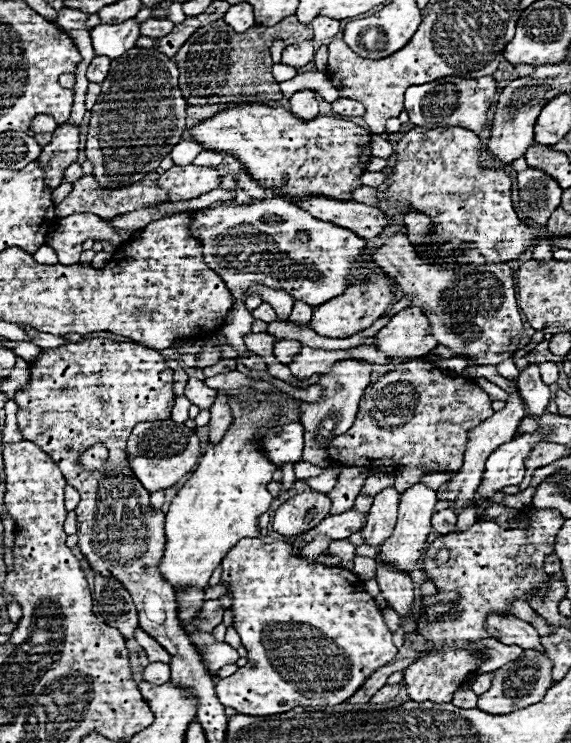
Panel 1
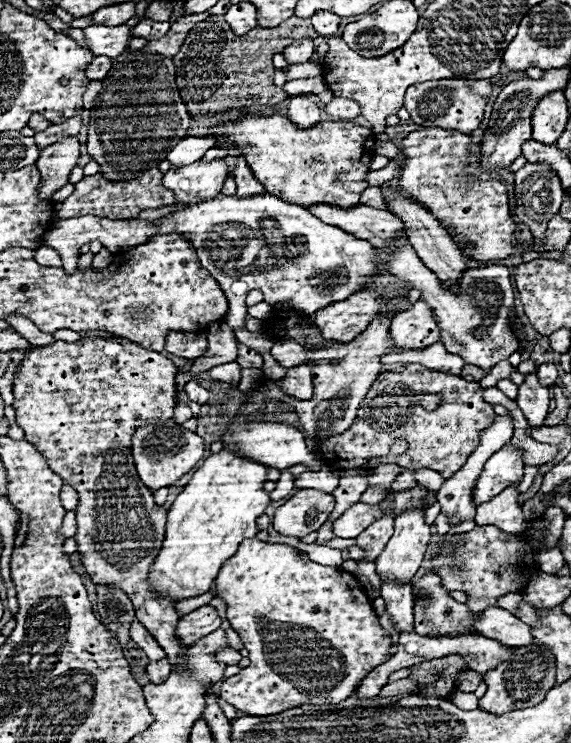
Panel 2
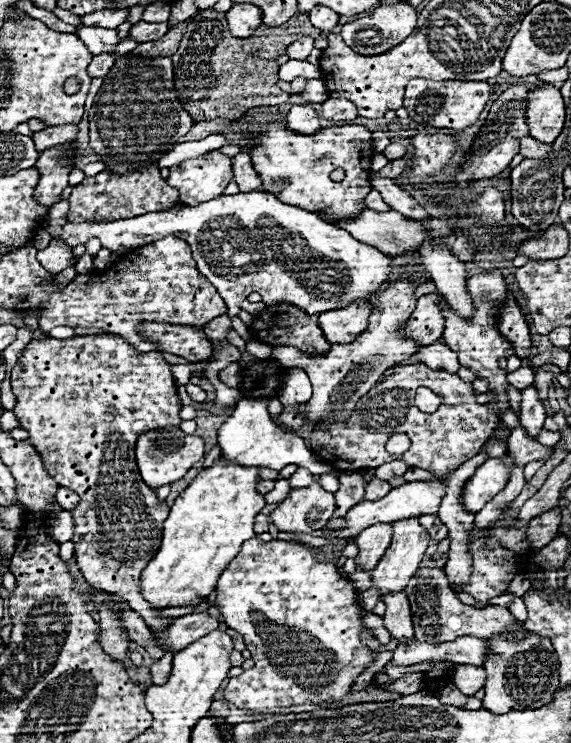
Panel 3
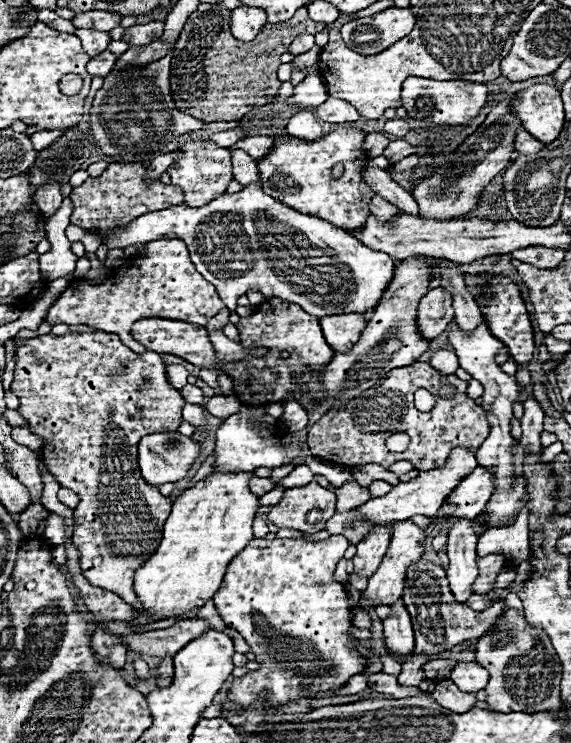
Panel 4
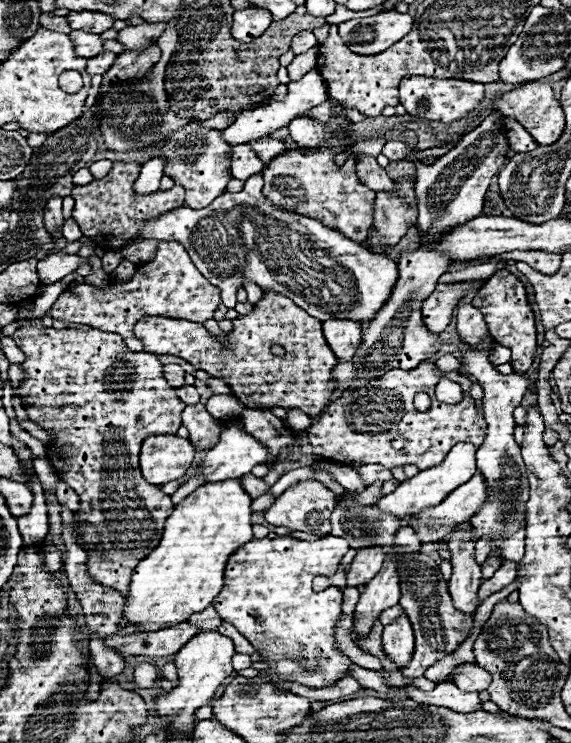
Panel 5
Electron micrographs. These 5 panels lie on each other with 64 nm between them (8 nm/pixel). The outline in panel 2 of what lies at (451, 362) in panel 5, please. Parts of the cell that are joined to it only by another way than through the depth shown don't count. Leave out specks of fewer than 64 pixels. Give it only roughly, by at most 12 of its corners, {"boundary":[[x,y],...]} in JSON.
{"boundary":[[440,342],[424,350],[390,352],[380,358],[383,364],[420,362],[460,374],[464,362],[452,356]]}

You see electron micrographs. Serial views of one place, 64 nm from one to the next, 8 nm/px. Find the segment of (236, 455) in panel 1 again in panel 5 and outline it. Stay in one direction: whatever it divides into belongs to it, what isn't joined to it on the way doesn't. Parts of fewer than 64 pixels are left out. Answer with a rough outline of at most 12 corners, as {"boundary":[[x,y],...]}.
{"boundary":[[234,478],[174,506],[132,572],[138,632],[208,608],[230,554],[252,540]]}

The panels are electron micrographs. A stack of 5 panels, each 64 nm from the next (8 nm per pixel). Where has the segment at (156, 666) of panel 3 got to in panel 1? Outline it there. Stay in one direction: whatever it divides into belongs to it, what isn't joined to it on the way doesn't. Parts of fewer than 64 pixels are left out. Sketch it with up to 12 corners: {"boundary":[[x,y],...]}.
{"boundary":[[152,662],[144,668],[144,680],[164,684],[170,680],[170,666]]}

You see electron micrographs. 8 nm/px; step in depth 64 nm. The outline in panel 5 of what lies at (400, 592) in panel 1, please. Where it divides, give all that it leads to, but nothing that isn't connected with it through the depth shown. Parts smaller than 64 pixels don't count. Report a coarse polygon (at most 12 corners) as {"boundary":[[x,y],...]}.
{"boundary":[[406,614],[384,626],[382,650],[404,668],[414,632]]}

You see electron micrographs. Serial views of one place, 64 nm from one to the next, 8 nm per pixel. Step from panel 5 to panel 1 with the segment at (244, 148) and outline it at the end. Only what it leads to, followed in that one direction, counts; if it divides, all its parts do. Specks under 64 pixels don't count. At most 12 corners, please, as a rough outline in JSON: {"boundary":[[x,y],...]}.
{"boundary":[[240,168],[236,182],[236,202],[268,198],[246,168]]}

